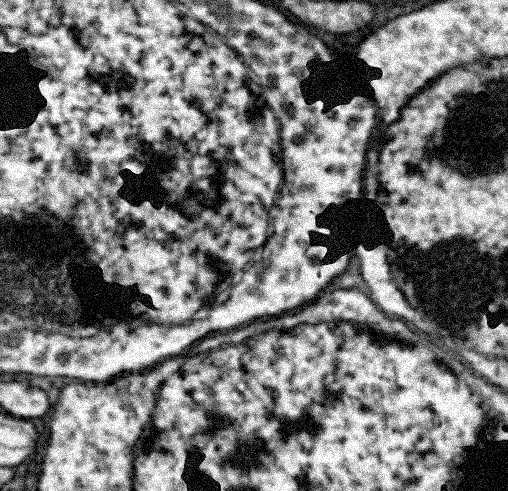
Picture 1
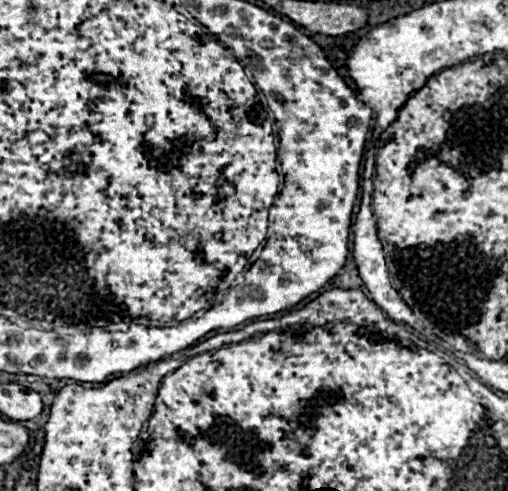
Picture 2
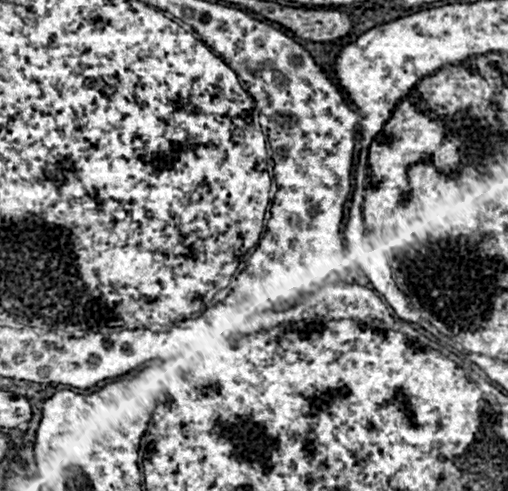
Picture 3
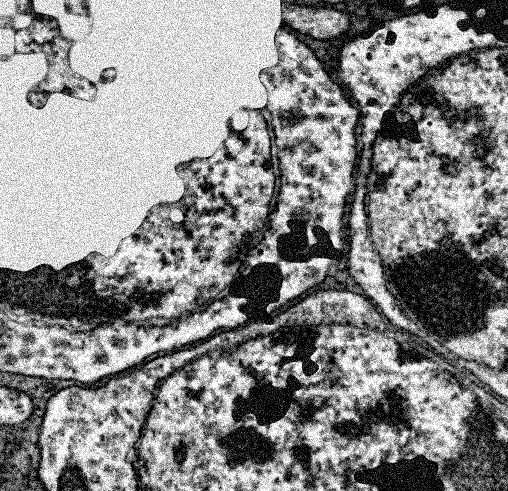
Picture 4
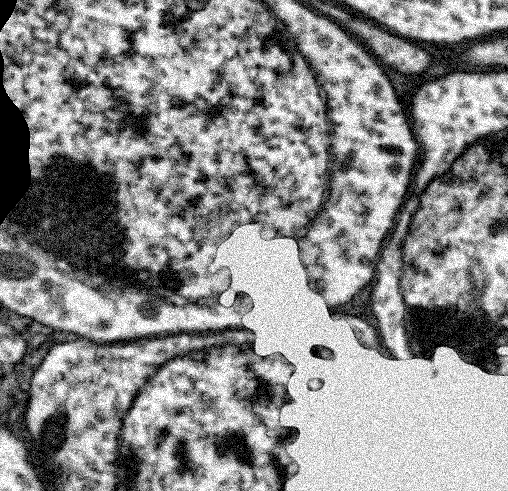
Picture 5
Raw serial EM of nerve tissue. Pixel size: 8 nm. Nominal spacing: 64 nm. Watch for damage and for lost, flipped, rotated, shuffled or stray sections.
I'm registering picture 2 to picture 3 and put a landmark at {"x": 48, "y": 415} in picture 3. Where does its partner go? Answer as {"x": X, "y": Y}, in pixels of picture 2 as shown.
{"x": 54, "y": 410}

